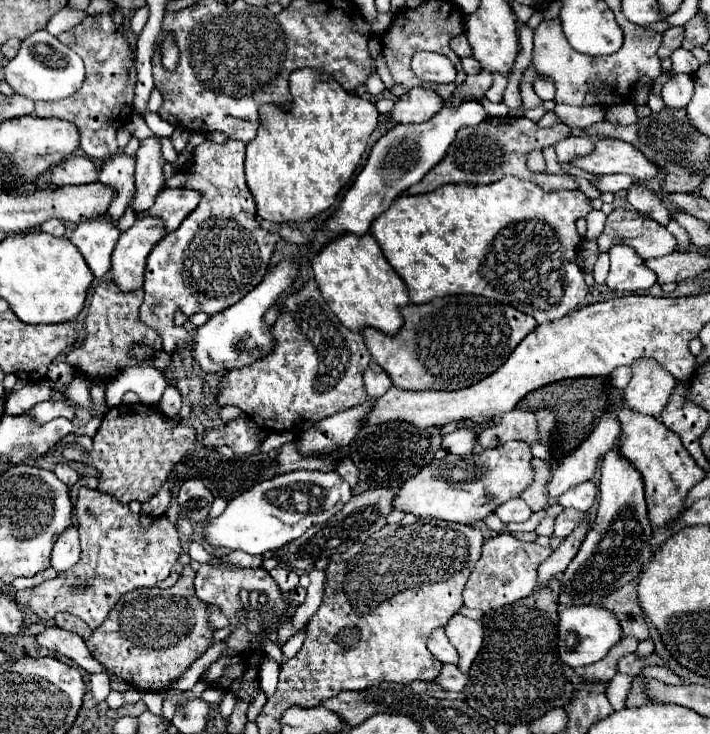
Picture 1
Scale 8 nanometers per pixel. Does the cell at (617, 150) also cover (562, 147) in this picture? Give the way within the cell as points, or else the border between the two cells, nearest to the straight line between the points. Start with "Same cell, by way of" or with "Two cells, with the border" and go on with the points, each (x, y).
Two cells, with the border (569, 166), (569, 163), (575, 157), (590, 154), (590, 152), (594, 150), (594, 144)

